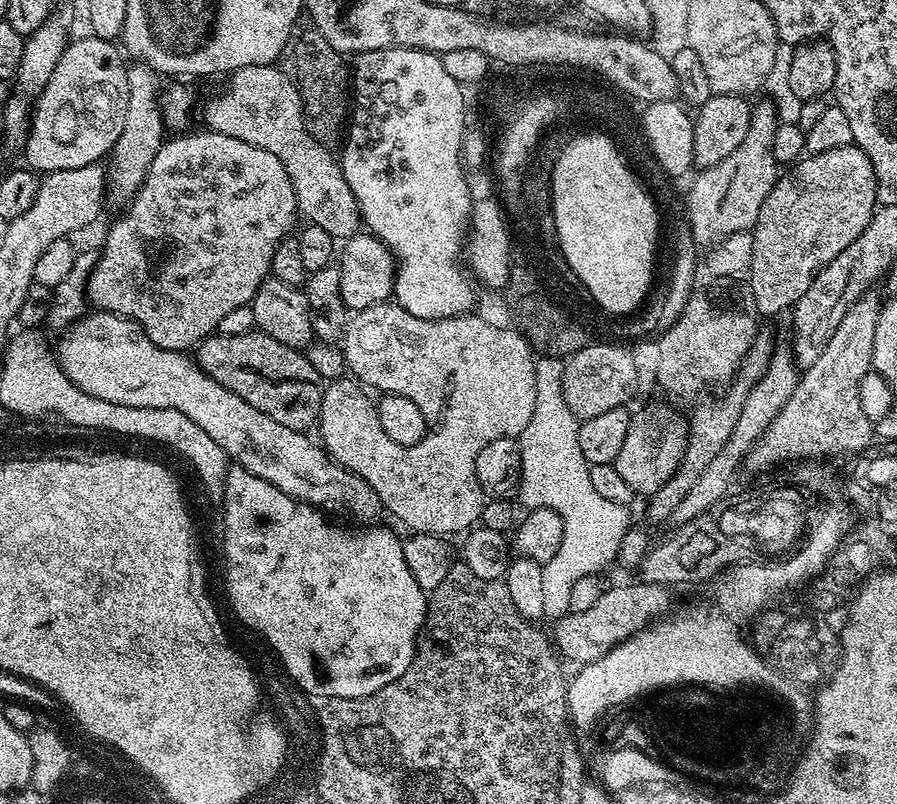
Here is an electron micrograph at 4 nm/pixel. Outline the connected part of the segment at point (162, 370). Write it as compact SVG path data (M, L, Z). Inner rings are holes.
M92 310L81 315L61 336L64 337L61 338L60 345L57 348L55 345L54 348L54 359L66 378L70 378L74 386L78 386L78 390L86 390L86 394L94 394L94 398L102 398L102 402L118 402L118 406L173 408L186 414L190 422L198 422L198 426L202 426L202 430L206 430L206 434L210 434L210 438L214 438L214 442L222 446L229 461L278 486L278 490L282 490L282 494L290 494L290 498L313 504L319 509L322 504L329 504L333 507L333 513L337 508L342 508L345 517L353 516L356 519L353 521L364 526L375 525L379 521L376 519L385 515L383 502L379 500L378 494L374 494L371 486L348 468L340 472L340 469L328 464L330 456L315 439L311 440L311 435L290 430L290 426L274 422L274 418L270 418L262 410L254 410L250 402L242 402L238 394L214 382L214 378L202 371L191 355L166 350L150 342L148 335L133 320L119 316L117 312Z

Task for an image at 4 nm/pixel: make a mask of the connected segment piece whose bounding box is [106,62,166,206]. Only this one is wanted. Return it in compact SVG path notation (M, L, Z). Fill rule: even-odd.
M136 62L129 65L127 82L130 86L130 106L126 110L126 126L122 126L122 134L112 147L110 161L106 168L106 200L109 205L126 206L136 196L140 184L150 170L150 162L154 162L154 154L164 145L166 129L164 119L160 117L160 101L157 75L148 65Z

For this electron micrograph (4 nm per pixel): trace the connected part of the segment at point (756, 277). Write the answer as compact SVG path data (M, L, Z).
M855 144L838 146L838 150L826 150L805 155L777 179L776 185L766 194L762 210L758 210L756 224L750 229L754 238L752 265L748 268L746 282L752 287L754 306L761 317L787 313L810 290L810 282L825 268L870 222L878 207L876 199L876 175L870 158Z

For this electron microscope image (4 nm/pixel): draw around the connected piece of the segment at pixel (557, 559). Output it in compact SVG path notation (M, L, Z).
M541 355L536 360L536 369L534 370L534 414L530 414L530 422L526 422L524 429L520 431L518 437L520 441L520 449L522 450L522 478L520 479L520 490L518 493L518 500L521 505L525 504L525 509L531 510L533 508L549 508L554 510L562 518L562 546L558 546L558 554L554 554L554 558L550 558L546 561L544 569L542 570L542 587L544 593L544 600L542 601L542 610L545 617L549 621L555 622L560 617L569 613L570 606L570 590L573 589L574 582L578 578L586 578L587 576L595 576L602 573L604 567L615 558L620 552L620 547L624 544L624 535L628 532L628 511L629 509L625 505L618 502L610 502L606 498L601 498L596 491L594 491L594 485L590 482L590 465L586 462L586 458L582 458L582 446L578 446L578 430L581 426L581 421L576 419L574 414L570 414L570 406L566 406L566 398L562 395L562 374L564 373L564 360L558 356Z

